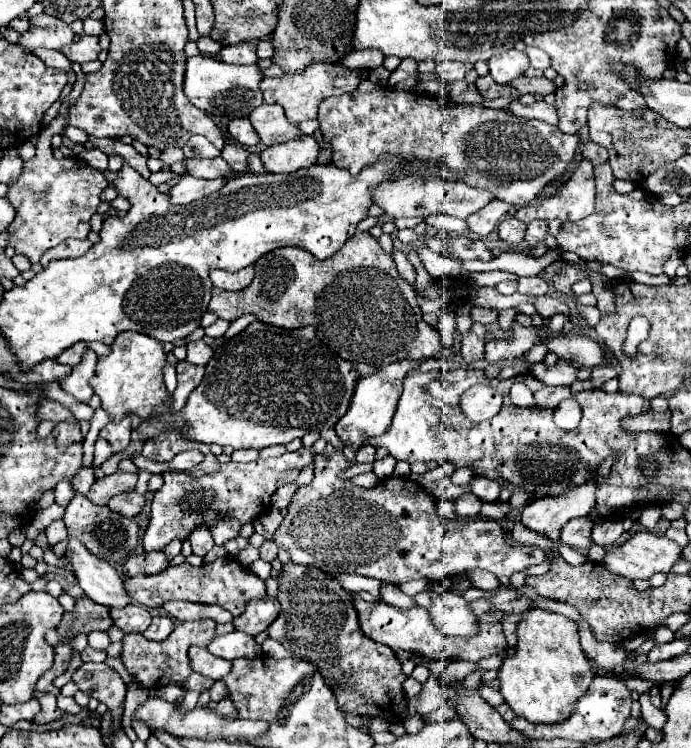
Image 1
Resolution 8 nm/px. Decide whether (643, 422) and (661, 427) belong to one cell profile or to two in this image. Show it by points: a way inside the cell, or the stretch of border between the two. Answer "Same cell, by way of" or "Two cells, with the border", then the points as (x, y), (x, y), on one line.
Same cell, by way of (652, 425)

